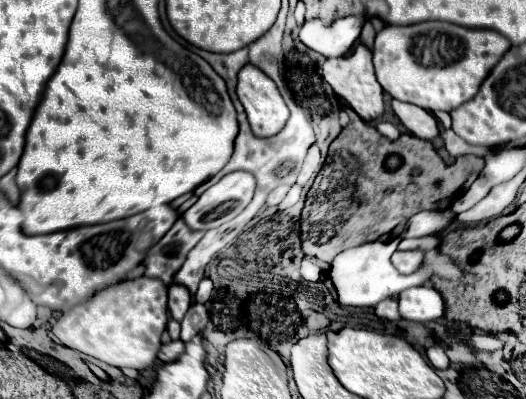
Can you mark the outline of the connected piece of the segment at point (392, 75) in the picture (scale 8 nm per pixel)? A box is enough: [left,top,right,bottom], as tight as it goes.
[376,22,510,110]

